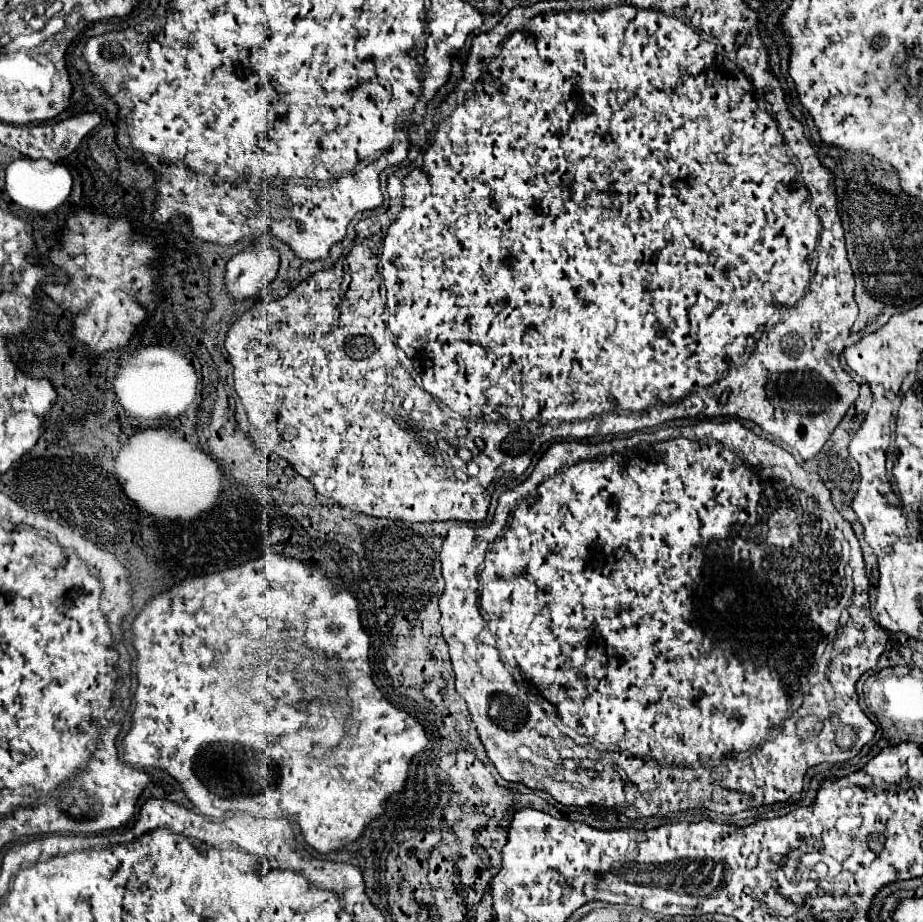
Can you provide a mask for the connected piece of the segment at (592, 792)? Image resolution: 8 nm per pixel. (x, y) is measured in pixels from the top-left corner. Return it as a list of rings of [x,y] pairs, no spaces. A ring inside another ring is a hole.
[[[732,418],[724,423],[718,423],[710,419],[697,419],[687,425],[687,427],[679,427],[679,429],[675,429],[675,427],[665,427],[665,429],[659,429],[659,431],[655,431],[655,433],[635,433],[635,435],[629,435],[629,437],[617,437],[617,439],[603,441],[603,443],[597,443],[597,445],[583,443],[583,447],[579,445],[581,441],[559,441],[559,443],[553,443],[553,445],[541,455],[541,459],[537,461],[537,465],[535,465],[535,469],[533,469],[533,473],[529,475],[527,481],[523,481],[521,485],[517,485],[517,487],[511,489],[511,491],[505,491],[505,493],[499,497],[499,505],[497,505],[497,511],[495,511],[494,514],[495,521],[490,525],[480,528],[472,528],[466,525],[453,525],[449,529],[447,537],[445,537],[445,541],[443,541],[443,547],[441,547],[441,565],[443,565],[443,577],[445,577],[445,591],[443,591],[443,595],[439,597],[439,609],[441,609],[443,637],[445,637],[447,645],[449,645],[449,655],[451,655],[453,671],[455,671],[455,687],[457,687],[457,693],[467,701],[471,719],[473,719],[473,723],[477,725],[481,743],[483,743],[485,749],[487,749],[487,757],[491,759],[491,763],[497,767],[499,775],[501,775],[505,781],[519,781],[519,783],[525,783],[525,785],[531,787],[531,789],[543,789],[543,791],[547,791],[547,793],[549,793],[557,803],[561,803],[561,805],[579,805],[579,807],[601,805],[601,807],[607,807],[607,809],[615,809],[617,813],[623,813],[623,815],[627,815],[627,817],[631,817],[631,819],[637,819],[637,817],[662,817],[668,814],[690,810],[690,812],[693,813],[696,811],[697,813],[702,813],[703,819],[708,819],[717,823],[717,817],[718,819],[722,817],[723,820],[723,815],[725,814],[734,815],[749,809],[749,795],[751,795],[751,807],[787,801],[793,793],[799,793],[799,791],[803,789],[803,775],[805,775],[805,771],[807,771],[809,767],[819,765],[819,763],[823,763],[823,761],[843,763],[843,761],[855,757],[857,751],[859,751],[865,743],[869,743],[869,741],[873,739],[877,727],[875,727],[875,725],[869,721],[869,717],[861,711],[861,707],[859,707],[859,703],[857,703],[855,683],[859,681],[859,677],[861,677],[867,669],[873,669],[873,667],[877,665],[879,657],[881,657],[885,651],[889,651],[893,643],[891,643],[889,635],[885,633],[885,629],[883,629],[879,623],[875,623],[873,617],[871,617],[871,609],[869,609],[869,579],[867,579],[867,575],[865,575],[865,563],[863,563],[863,557],[861,557],[859,541],[857,541],[857,537],[855,537],[851,525],[849,525],[849,523],[839,515],[839,511],[833,507],[829,489],[823,485],[821,477],[819,477],[819,475],[813,475],[813,473],[817,473],[817,465],[813,463],[813,459],[809,459],[809,461],[801,459],[793,449],[789,449],[787,445],[783,445],[779,439],[768,439],[769,441],[767,441],[767,439],[761,438],[764,437],[757,437],[755,433],[751,433],[749,429],[745,429],[738,419]],[[817,535],[821,535],[821,547],[819,547],[819,551],[817,551],[817,547],[815,547],[815,541],[817,541],[815,537],[817,537]],[[831,581],[833,581],[835,585],[839,583],[839,587],[835,587],[835,589],[839,589],[841,597],[833,597],[833,595],[829,595],[829,591],[825,589],[825,585],[831,583]],[[521,675],[523,675],[523,679],[529,683],[529,687],[537,693],[537,703],[543,707],[546,716],[547,713],[555,713],[567,727],[575,729],[578,734],[581,733],[579,734],[577,742],[573,741],[571,737],[567,737],[567,735],[557,727],[556,723],[553,722],[556,718],[551,718],[551,716],[554,715],[547,716],[550,719],[537,719],[537,713],[533,711],[535,701],[531,701],[531,699],[527,697],[527,693],[523,693],[521,687],[517,687],[517,681],[524,681],[517,680]],[[835,707],[841,707],[841,709],[843,709],[843,715],[845,715],[845,711],[849,711],[849,713],[851,713],[849,719],[855,719],[855,723],[857,723],[857,725],[855,725],[855,729],[857,729],[857,747],[851,747],[851,749],[840,749],[837,747],[835,743],[835,731],[833,731],[832,734],[832,724],[830,721],[831,713],[835,711]],[[781,723],[783,723],[783,731],[779,733],[779,737],[775,737],[773,741],[767,741],[767,739],[771,737],[771,733],[773,733]],[[589,739],[597,741],[597,743],[601,744],[601,748],[605,745],[607,750],[601,751],[595,749],[595,747],[589,743]]]

